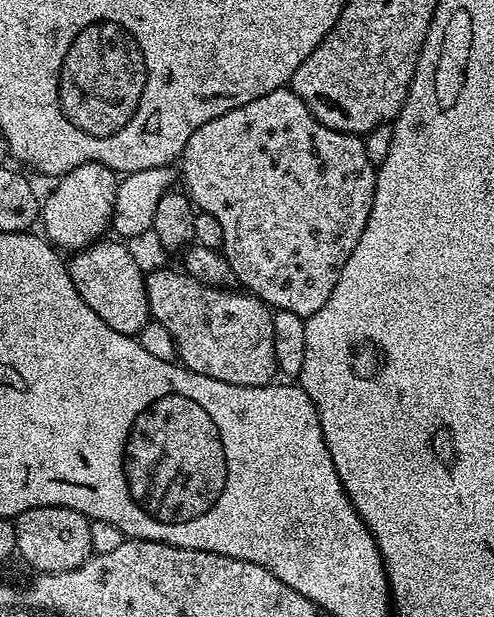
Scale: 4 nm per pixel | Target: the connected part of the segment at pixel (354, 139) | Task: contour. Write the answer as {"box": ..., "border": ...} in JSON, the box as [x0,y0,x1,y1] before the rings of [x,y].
{"box":[179,87,377,317],"border":[[[292,87],[276,88],[271,94],[263,94],[263,98],[255,98],[235,110],[227,110],[227,114],[219,114],[219,118],[211,118],[211,122],[203,122],[191,138],[187,138],[187,146],[179,157],[179,176],[185,185],[184,191],[200,211],[211,214],[223,229],[224,251],[227,262],[233,271],[233,279],[248,295],[257,296],[270,309],[278,312],[290,312],[309,317],[315,314],[331,298],[331,290],[335,290],[335,282],[339,282],[339,274],[343,274],[343,266],[347,266],[347,258],[351,258],[351,250],[359,246],[359,238],[363,238],[363,230],[367,226],[367,218],[371,214],[371,206],[375,198],[377,185],[377,168],[367,158],[367,146],[360,135],[352,132],[340,132],[323,126],[307,110],[303,98],[294,94]]]}

